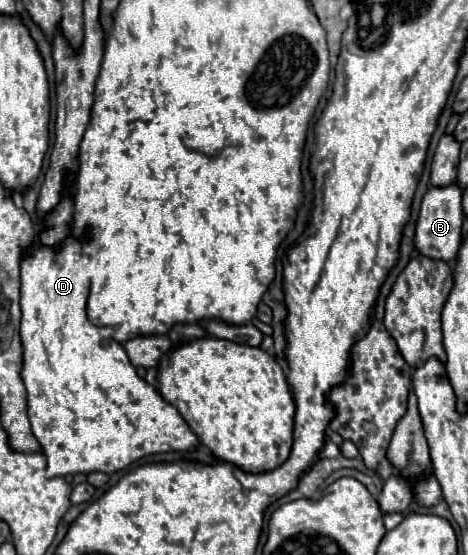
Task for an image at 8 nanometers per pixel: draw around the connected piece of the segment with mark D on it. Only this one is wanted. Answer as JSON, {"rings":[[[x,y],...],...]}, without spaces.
{"rings":[[[38,224],[36,226],[36,236],[34,242],[30,246],[24,248],[22,260],[20,260],[20,308],[22,308],[22,322],[20,322],[20,338],[22,338],[22,348],[24,348],[24,364],[22,364],[22,380],[28,392],[28,416],[30,416],[30,424],[32,424],[32,432],[36,436],[36,440],[42,446],[42,452],[48,458],[48,468],[46,468],[46,476],[48,478],[56,478],[56,476],[68,476],[68,474],[90,474],[90,472],[116,472],[126,468],[128,464],[132,464],[134,460],[148,456],[148,454],[158,454],[158,452],[172,452],[172,450],[190,450],[198,444],[196,434],[190,430],[190,426],[184,422],[184,418],[180,416],[180,412],[168,404],[146,380],[142,380],[136,374],[136,368],[130,364],[128,354],[124,350],[124,346],[120,342],[116,342],[112,338],[112,330],[104,328],[104,326],[96,326],[88,320],[86,316],[86,300],[90,298],[90,276],[86,274],[86,266],[88,266],[88,256],[84,254],[84,242],[76,240],[72,236],[72,232],[56,246],[44,246],[40,244],[38,234],[42,234],[44,230],[48,230],[48,226]]]}

